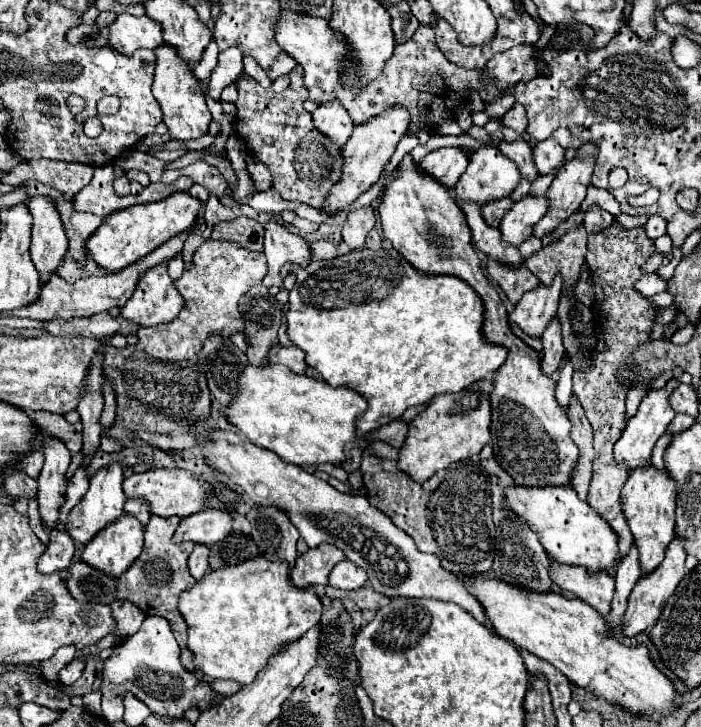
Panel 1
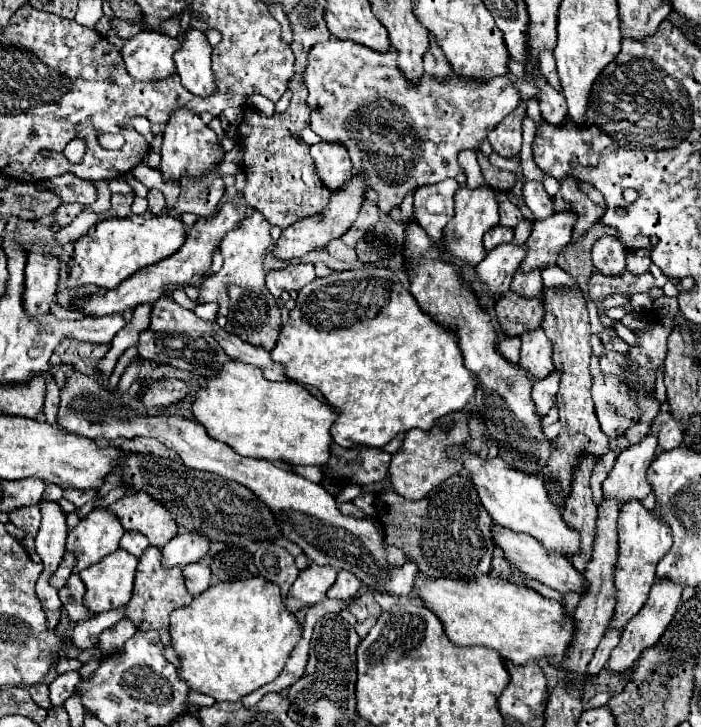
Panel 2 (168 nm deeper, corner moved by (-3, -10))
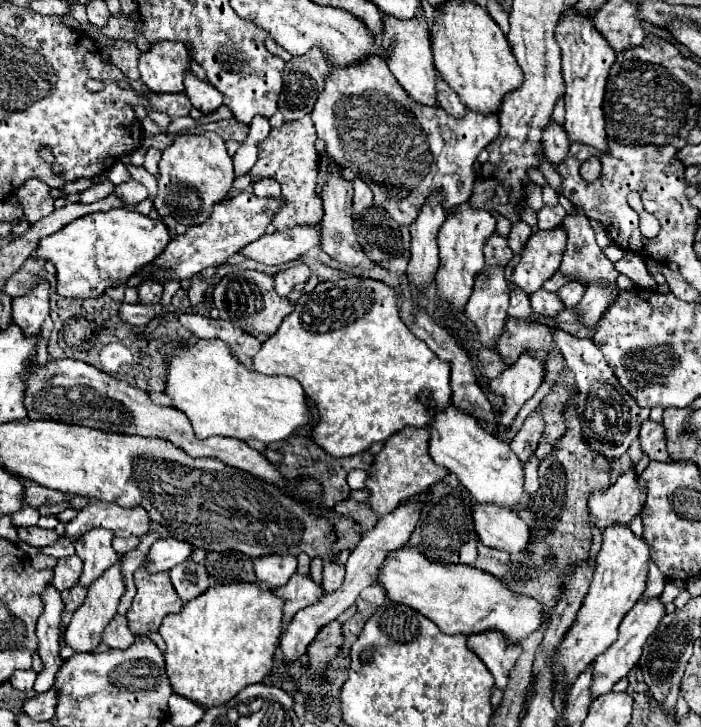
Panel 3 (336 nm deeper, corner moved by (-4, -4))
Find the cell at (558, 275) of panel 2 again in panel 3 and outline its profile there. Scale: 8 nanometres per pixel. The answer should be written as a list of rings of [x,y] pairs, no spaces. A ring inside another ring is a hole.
[[[568,282],[564,284],[560,290],[558,290],[558,296],[560,300],[564,302],[564,306],[568,308],[574,308],[586,294],[586,286],[582,282]]]

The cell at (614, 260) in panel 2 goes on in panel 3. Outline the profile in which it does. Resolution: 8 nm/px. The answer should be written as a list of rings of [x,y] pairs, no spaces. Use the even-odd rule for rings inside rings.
[[[600,282],[588,284],[588,290],[586,290],[582,302],[576,306],[578,312],[582,314],[582,324],[592,328],[602,318],[602,312],[606,312],[606,308],[612,306],[612,302],[616,298],[618,298],[616,284],[612,284],[612,286],[602,286]]]

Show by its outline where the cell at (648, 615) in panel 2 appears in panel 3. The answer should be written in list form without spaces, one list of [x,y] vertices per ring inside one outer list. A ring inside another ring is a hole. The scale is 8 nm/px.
[[[648,598],[648,600],[640,600],[622,620],[620,624],[620,634],[618,640],[594,660],[594,682],[592,682],[592,696],[598,698],[600,694],[606,694],[612,690],[612,686],[624,678],[632,666],[638,664],[638,658],[642,654],[642,648],[646,644],[646,640],[652,636],[652,632],[658,628],[658,624],[662,622],[662,618],[666,616],[666,606],[660,598]]]

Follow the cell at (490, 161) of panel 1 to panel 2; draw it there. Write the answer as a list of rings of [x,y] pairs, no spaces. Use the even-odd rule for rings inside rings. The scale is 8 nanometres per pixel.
[[[459,188],[455,194],[455,216],[451,218],[451,222],[445,226],[443,230],[443,246],[445,252],[459,262],[465,262],[469,266],[477,266],[487,250],[483,248],[483,234],[493,228],[499,222],[499,206],[497,206],[497,198],[495,198],[495,190],[493,188]]]

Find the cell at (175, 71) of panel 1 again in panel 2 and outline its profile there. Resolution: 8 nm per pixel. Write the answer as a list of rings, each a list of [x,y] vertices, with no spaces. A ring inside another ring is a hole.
[[[181,108],[167,122],[167,128],[163,134],[159,172],[163,180],[175,180],[175,182],[179,182],[183,176],[203,178],[223,162],[223,156],[225,156],[225,150],[219,144],[219,136],[197,114],[191,114],[189,110]]]

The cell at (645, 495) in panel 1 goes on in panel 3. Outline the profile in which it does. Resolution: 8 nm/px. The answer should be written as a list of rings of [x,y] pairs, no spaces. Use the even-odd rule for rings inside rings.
[[[610,524],[604,530],[604,542],[596,556],[596,570],[590,590],[578,612],[574,628],[568,630],[566,640],[558,646],[554,656],[554,676],[564,674],[566,682],[572,684],[576,676],[616,640],[622,618],[632,610],[646,590],[650,552],[652,548],[644,536],[636,536],[628,524]]]

